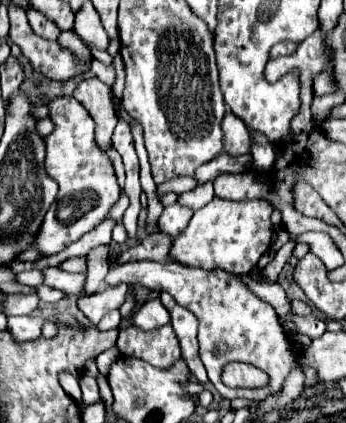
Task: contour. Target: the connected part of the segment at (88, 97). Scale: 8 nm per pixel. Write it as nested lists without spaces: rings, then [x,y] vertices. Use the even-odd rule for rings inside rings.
[[[98,78],[82,80],[76,90],[74,98],[86,106],[90,116],[96,122],[96,142],[102,152],[112,148],[112,132],[114,132],[114,106],[110,98],[110,88],[100,82]]]

